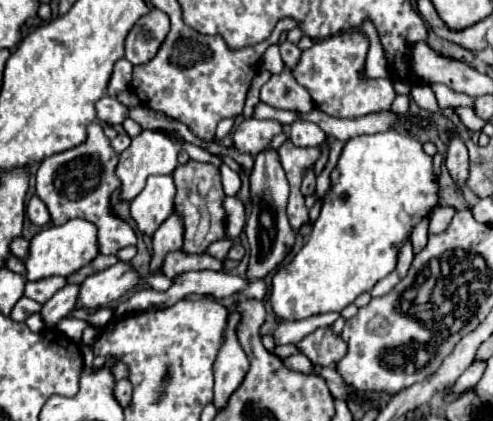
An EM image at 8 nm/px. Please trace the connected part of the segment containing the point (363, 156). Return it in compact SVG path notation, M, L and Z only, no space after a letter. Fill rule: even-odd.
M395 130L371 136L355 136L345 142L341 156L331 170L329 198L323 202L321 216L313 224L309 240L293 256L289 264L279 268L271 280L269 300L279 320L303 320L315 314L341 312L353 300L369 292L381 278L391 274L397 264L397 252L411 236L413 226L439 202L439 186L433 182L431 158L423 152L423 144Z

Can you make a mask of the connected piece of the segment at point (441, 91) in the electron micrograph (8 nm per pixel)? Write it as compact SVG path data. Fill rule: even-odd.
M433 84L431 86L435 96L437 96L437 102L439 102L439 108L457 108L457 106L467 106L467 108L475 108L475 100L471 96L463 96L463 94L457 94L457 92L451 92L445 84Z

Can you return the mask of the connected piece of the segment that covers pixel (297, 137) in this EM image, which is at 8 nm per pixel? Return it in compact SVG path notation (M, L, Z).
M295 120L291 124L291 142L295 146L321 146L327 140L327 134L313 122L307 120Z

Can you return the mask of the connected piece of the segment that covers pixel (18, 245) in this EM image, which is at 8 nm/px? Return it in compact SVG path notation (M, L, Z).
M17 236L15 240L11 240L11 252L21 260L27 258L27 250L29 250L29 240L25 240L23 236Z

